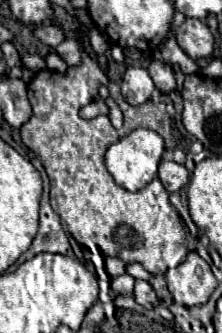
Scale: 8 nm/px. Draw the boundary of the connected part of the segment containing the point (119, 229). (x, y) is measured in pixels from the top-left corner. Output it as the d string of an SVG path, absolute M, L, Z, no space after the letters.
M82 29L78 33L80 33L78 43L82 49L82 63L68 67L66 73L44 69L44 71L36 73L34 79L30 81L28 99L32 105L32 117L20 129L22 141L30 151L34 147L34 151L38 153L38 157L48 173L48 179L50 179L50 205L60 215L64 229L78 243L82 241L80 237L92 237L104 255L118 257L124 263L136 261L148 273L162 275L162 273L166 273L166 269L177 267L178 263L182 263L184 257L188 255L188 249L184 245L186 231L184 231L182 219L180 219L178 211L172 207L172 203L168 201L168 192L164 189L164 185L158 181L158 178L154 179L146 189L130 192L118 187L114 183L112 175L106 171L104 151L108 149L108 145L118 141L118 133L112 127L108 115L98 115L94 119L82 119L78 115L78 111L82 105L86 105L88 101L98 97L100 85L108 85L108 75L104 73L108 67L108 59L104 55L86 53L86 49L82 47Z

